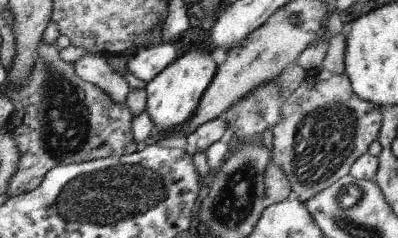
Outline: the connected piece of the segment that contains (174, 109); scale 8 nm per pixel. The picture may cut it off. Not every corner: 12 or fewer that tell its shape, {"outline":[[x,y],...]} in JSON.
{"outline":[[212,50],[176,57],[146,91],[157,137],[192,117],[216,70]]}

